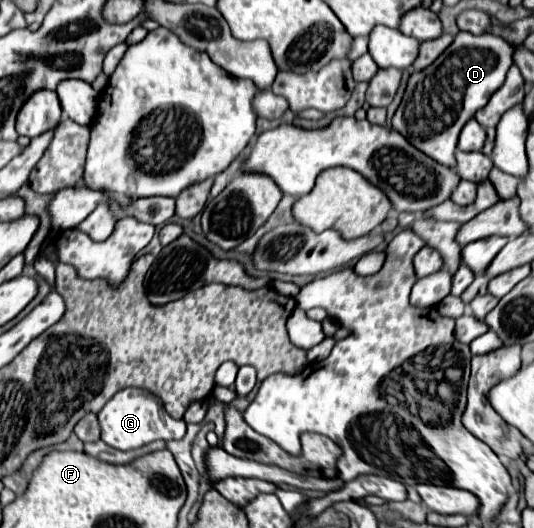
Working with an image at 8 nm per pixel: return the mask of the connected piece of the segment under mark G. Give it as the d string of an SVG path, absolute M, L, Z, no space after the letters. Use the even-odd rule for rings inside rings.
M141 388L119 390L97 414L101 426L101 440L119 450L135 450L153 440L181 440L185 436L185 422L171 418L161 400Z

